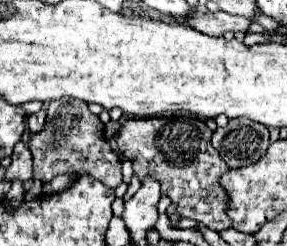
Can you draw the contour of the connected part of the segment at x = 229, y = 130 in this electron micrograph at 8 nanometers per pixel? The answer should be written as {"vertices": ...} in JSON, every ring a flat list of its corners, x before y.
{"vertices":[[231,119,213,133,211,141,231,169,241,169,263,157,269,147,269,131,251,119]]}

